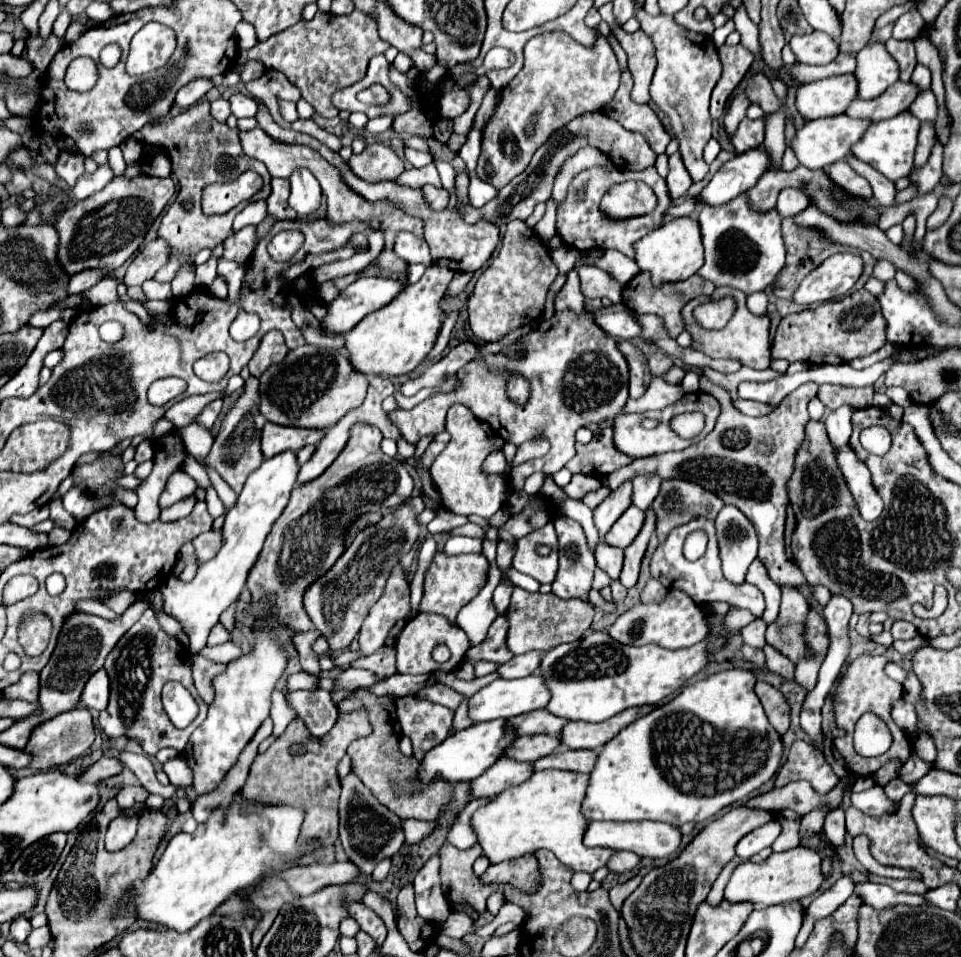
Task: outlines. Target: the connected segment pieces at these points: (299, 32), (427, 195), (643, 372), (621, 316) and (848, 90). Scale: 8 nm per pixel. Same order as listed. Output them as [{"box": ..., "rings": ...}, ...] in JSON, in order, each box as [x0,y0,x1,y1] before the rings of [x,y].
[{"box":[236,9,390,119],"rings":[[[354,9],[346,17],[332,17],[332,13],[318,11],[312,21],[300,21],[280,35],[266,39],[266,43],[260,41],[254,49],[242,49],[236,63],[260,61],[264,67],[284,73],[318,115],[332,119],[338,115],[338,109],[334,109],[330,101],[332,93],[360,81],[366,75],[368,61],[388,47],[390,43],[380,39],[376,23],[366,13]]]},{"box":[422,185,448,211],"rings":[[[424,185],[422,187],[422,195],[426,199],[426,203],[434,209],[434,211],[440,211],[448,205],[448,191],[446,189],[438,189],[434,185]]]},{"box":[618,343,652,399],"rings":[[[618,343],[618,349],[622,351],[622,355],[628,361],[628,369],[630,369],[630,397],[636,399],[636,397],[640,397],[646,391],[646,387],[652,381],[646,357],[642,355],[642,351],[638,351],[630,343]]]},{"box":[594,311,642,339],"rings":[[[626,311],[596,315],[594,323],[598,323],[598,327],[604,333],[608,333],[612,339],[632,339],[632,337],[640,337],[642,335],[640,323]]]},{"box":[796,73,858,121],"rings":[[[852,73],[812,81],[798,87],[796,107],[798,107],[798,113],[808,121],[842,115],[850,105],[850,101],[856,97],[856,91],[858,91],[858,85]]]}]

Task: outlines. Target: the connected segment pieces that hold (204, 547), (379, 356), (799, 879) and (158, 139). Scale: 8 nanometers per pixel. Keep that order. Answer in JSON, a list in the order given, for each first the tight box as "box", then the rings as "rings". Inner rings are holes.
[{"box":[192,531,222,565],"rings":[[[208,531],[208,533],[198,535],[192,541],[192,545],[196,549],[196,563],[204,565],[206,561],[210,561],[218,553],[218,543],[222,543],[220,531]]]},{"box":[344,265,454,375],"rings":[[[432,265],[424,271],[422,279],[406,285],[390,305],[366,315],[350,333],[346,333],[344,351],[354,371],[364,375],[404,375],[414,371],[436,343],[440,331],[440,303],[454,271],[450,267]]]},{"box":[724,845,822,907],"rings":[[[798,845],[784,853],[772,853],[762,863],[744,861],[734,869],[734,873],[726,885],[726,891],[724,891],[724,899],[728,903],[748,901],[758,907],[770,907],[770,905],[780,905],[780,903],[790,903],[790,901],[802,899],[806,895],[816,893],[822,883],[820,861],[822,861],[820,855],[804,845]]]},{"box":[134,101,270,259],"rings":[[[200,101],[192,107],[188,107],[186,111],[182,111],[180,115],[176,115],[174,119],[166,119],[164,123],[158,125],[146,125],[140,131],[136,131],[134,135],[140,143],[162,145],[167,155],[170,155],[172,161],[172,175],[176,175],[178,183],[180,183],[180,193],[176,197],[176,201],[172,203],[172,207],[166,211],[166,215],[162,217],[162,223],[192,223],[196,225],[196,249],[192,251],[192,259],[196,257],[198,251],[202,249],[214,249],[216,245],[220,245],[230,233],[232,233],[232,221],[234,217],[242,211],[248,203],[258,201],[258,199],[266,199],[270,195],[270,173],[266,171],[264,163],[258,163],[250,157],[244,155],[240,139],[238,139],[238,131],[230,129],[226,123],[216,121],[210,115],[210,103],[208,101]],[[252,169],[258,171],[264,177],[264,189],[249,200],[239,203],[234,207],[234,211],[226,213],[226,215],[212,215],[206,217],[202,215],[200,209],[200,197],[202,197],[202,189],[208,183],[226,183],[226,181],[234,181],[242,171]]]}]

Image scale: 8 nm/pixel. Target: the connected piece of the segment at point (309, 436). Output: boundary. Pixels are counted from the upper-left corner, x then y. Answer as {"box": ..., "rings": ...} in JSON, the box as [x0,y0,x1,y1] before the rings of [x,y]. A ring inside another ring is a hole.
{"box":[262,423,324,459],"rings":[[[266,423],[262,429],[262,455],[266,459],[282,453],[282,451],[298,451],[304,445],[316,445],[322,439],[324,431],[296,429],[296,427],[278,427]]]}

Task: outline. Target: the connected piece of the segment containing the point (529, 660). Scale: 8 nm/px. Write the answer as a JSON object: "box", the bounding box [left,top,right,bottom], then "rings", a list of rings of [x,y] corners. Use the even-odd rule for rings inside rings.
{"box":[496,651,542,679],"rings":[[[530,651],[530,655],[520,655],[520,657],[512,657],[508,663],[500,665],[496,669],[500,679],[518,679],[518,677],[528,677],[538,669],[538,659],[542,655]]]}

